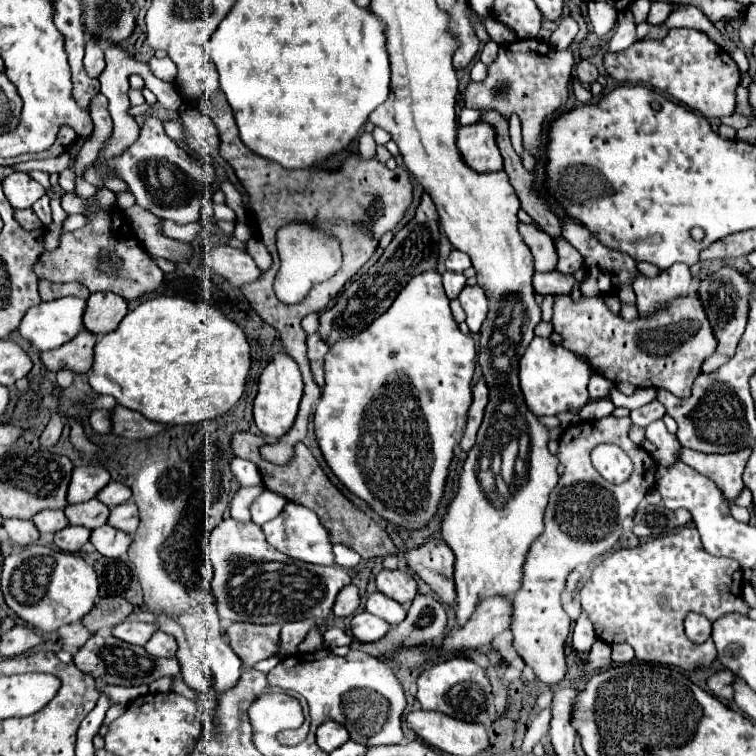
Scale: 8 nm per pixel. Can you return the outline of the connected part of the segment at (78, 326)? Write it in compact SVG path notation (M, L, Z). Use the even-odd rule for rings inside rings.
M75 296L41 302L39 306L27 310L19 332L37 350L59 348L83 330L85 306L87 302Z

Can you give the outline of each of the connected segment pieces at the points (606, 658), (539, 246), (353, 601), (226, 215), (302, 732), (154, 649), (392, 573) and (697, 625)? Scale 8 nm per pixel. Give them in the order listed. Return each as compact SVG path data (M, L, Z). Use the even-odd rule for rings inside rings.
M597 640L597 642L593 644L591 652L589 652L589 664L587 664L587 668L581 672L581 676L587 676L587 674L591 674L595 668L603 668L603 666L607 666L607 664L611 664L611 646L605 644L605 642L601 642L601 640Z
M519 222L519 234L523 236L525 244L531 248L531 254L535 258L535 270L537 272L551 272L557 264L557 252L553 246L553 238L539 230L535 224L523 224Z
M353 584L345 586L339 594L337 594L337 600L335 600L335 606L333 606L333 614L335 616L351 616L359 606L359 592Z
M213 204L213 212L215 212L215 220L235 222L235 212L227 204Z
M291 692L291 694L293 694L295 698L298 696L298 700L303 710L304 722L300 728L297 728L297 730L287 730L287 732L279 732L279 734L277 734L279 744L283 744L285 746L295 746L305 740L309 733L311 723L309 706L305 698L297 694L297 692Z
M157 630L153 634L153 638L145 644L145 650L149 654L153 654L155 658L175 658L177 652L177 642L171 634L165 634L161 630Z
M381 570L377 574L377 590L403 604L415 598L417 582L407 570Z
M689 612L685 616L685 634L689 636L691 642L701 644L711 638L711 622L703 614Z

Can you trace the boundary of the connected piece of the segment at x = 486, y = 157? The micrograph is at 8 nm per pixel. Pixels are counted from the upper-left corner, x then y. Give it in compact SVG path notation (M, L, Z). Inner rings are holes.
M485 122L461 126L457 130L457 148L465 164L479 174L503 170L501 154L493 138L493 128Z

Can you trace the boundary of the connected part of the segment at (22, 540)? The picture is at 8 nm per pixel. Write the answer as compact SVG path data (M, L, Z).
M9 518L3 522L3 528L7 530L9 538L19 546L29 546L39 538L39 530L35 528L35 524L31 520Z

